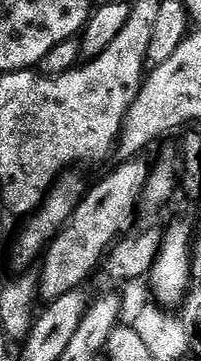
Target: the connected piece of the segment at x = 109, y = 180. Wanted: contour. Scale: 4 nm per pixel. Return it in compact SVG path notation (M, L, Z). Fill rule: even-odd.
M138 157L118 162L118 167L110 175L103 176L94 187L92 184L81 198L75 213L71 213L61 232L46 247L39 269L39 299L42 304L64 297L66 293L82 290L86 286L85 282L92 277L93 270L102 266L103 260L122 234L121 226L132 215L133 206L138 206L145 177L151 171L150 164L145 164L143 160Z

